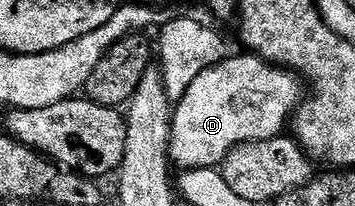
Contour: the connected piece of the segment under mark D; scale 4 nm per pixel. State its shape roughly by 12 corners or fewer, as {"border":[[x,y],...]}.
{"border":[[252,54],[213,64],[176,101],[169,158],[217,168],[282,135],[294,73]]}

